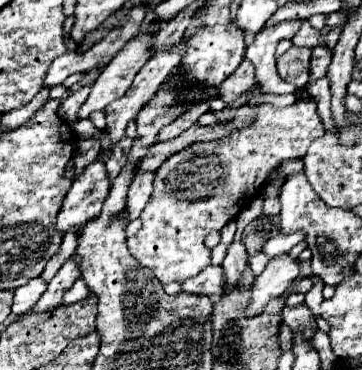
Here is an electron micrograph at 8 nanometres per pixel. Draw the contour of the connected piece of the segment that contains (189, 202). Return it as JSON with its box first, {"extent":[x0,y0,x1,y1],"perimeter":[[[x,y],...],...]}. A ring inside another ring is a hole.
{"extent":[127,101,323,285],"perimeter":[[[295,101],[293,105],[285,109],[277,109],[273,105],[259,105],[257,109],[257,121],[251,127],[245,127],[241,131],[235,131],[229,137],[223,137],[219,141],[211,143],[195,143],[175,155],[171,155],[159,169],[155,177],[155,191],[147,203],[147,207],[141,213],[141,229],[137,235],[127,239],[131,255],[147,269],[153,271],[153,275],[165,285],[171,281],[187,281],[189,277],[201,273],[211,263],[211,251],[205,247],[203,239],[209,231],[219,231],[223,225],[227,225],[231,219],[239,215],[239,211],[265,187],[269,173],[279,167],[287,159],[303,159],[309,145],[321,137],[323,125],[317,115],[317,103],[315,101]],[[191,159],[209,159],[209,165],[197,167]],[[177,169],[195,169],[195,173],[181,173]]]}

